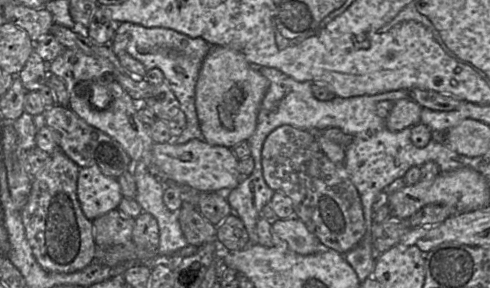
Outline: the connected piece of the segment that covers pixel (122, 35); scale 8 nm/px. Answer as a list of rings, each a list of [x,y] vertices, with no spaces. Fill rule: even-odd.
[[[122,22],[117,25],[112,41],[112,49],[118,54],[126,51],[130,56],[140,61],[145,69],[159,68],[180,104],[180,109],[186,115],[186,126],[180,136],[174,137],[169,142],[184,144],[192,139],[205,141],[198,120],[196,110],[196,84],[199,72],[206,55],[212,46],[203,38],[190,37],[169,28],[148,28],[140,24]]]

